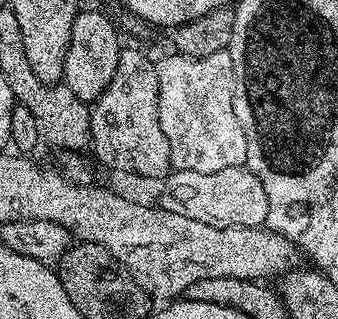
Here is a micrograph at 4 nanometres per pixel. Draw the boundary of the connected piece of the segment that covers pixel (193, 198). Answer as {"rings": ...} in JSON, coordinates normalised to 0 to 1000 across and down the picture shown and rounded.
{"rings":[[[722,520],[675,524],[627,545],[518,530],[473,586],[467,646],[500,668],[642,715],[760,715],[787,699],[793,614],[778,574]]]}

